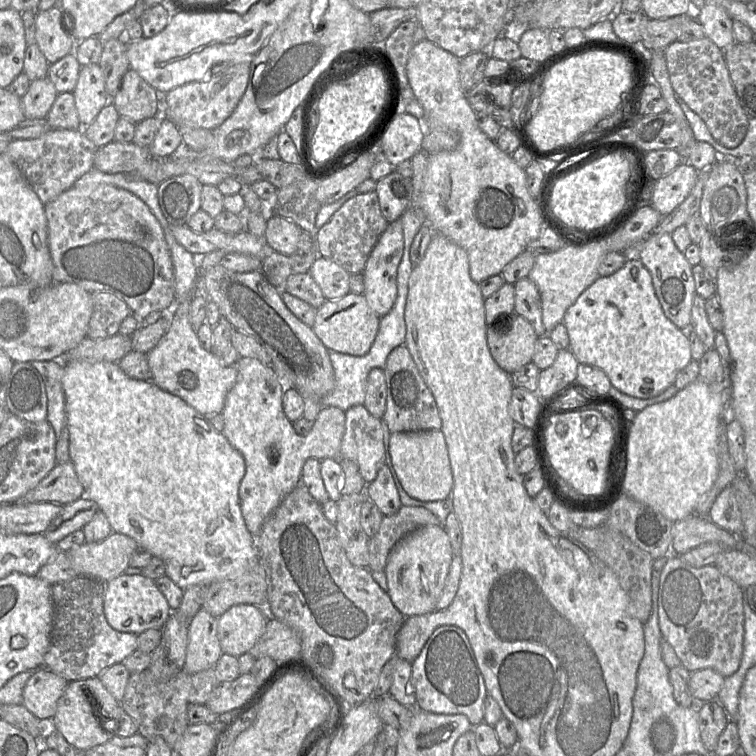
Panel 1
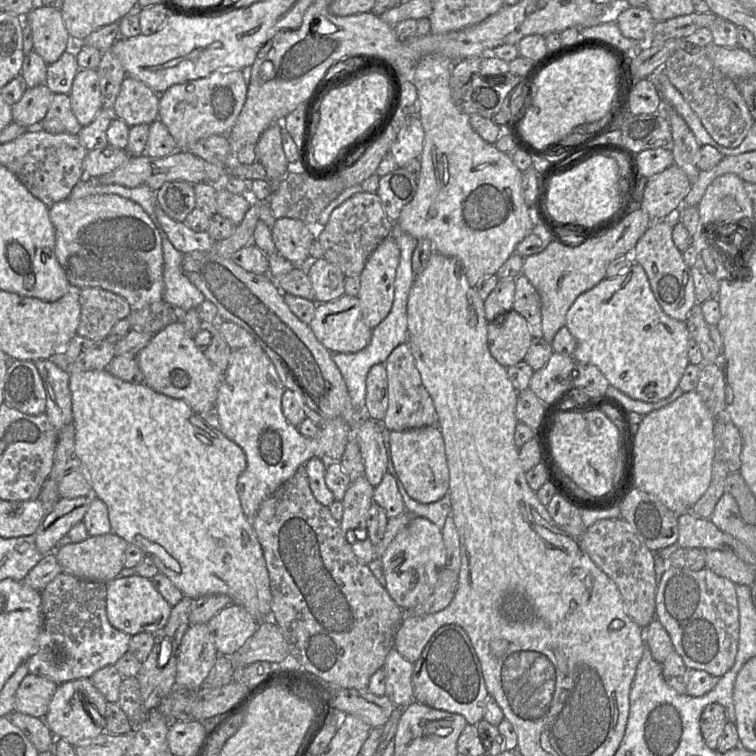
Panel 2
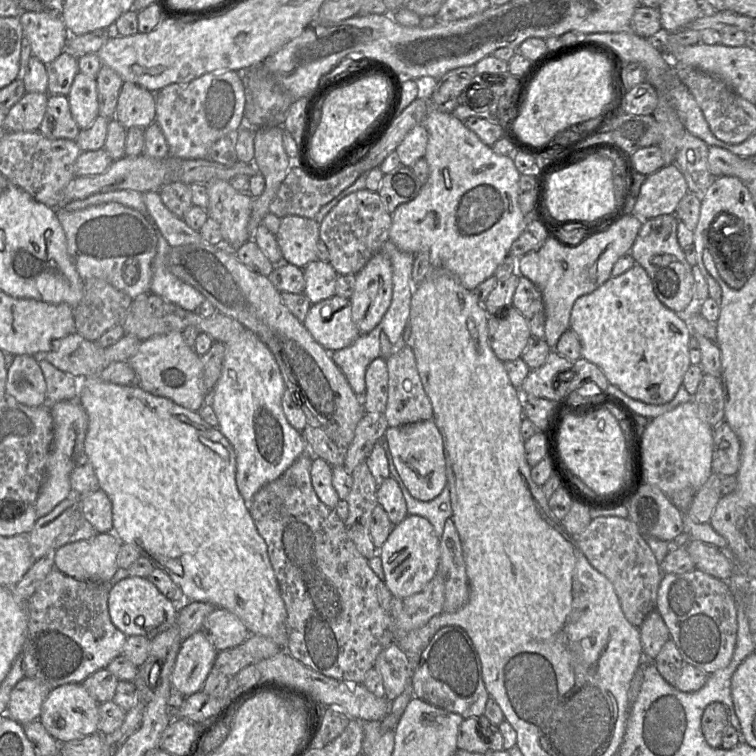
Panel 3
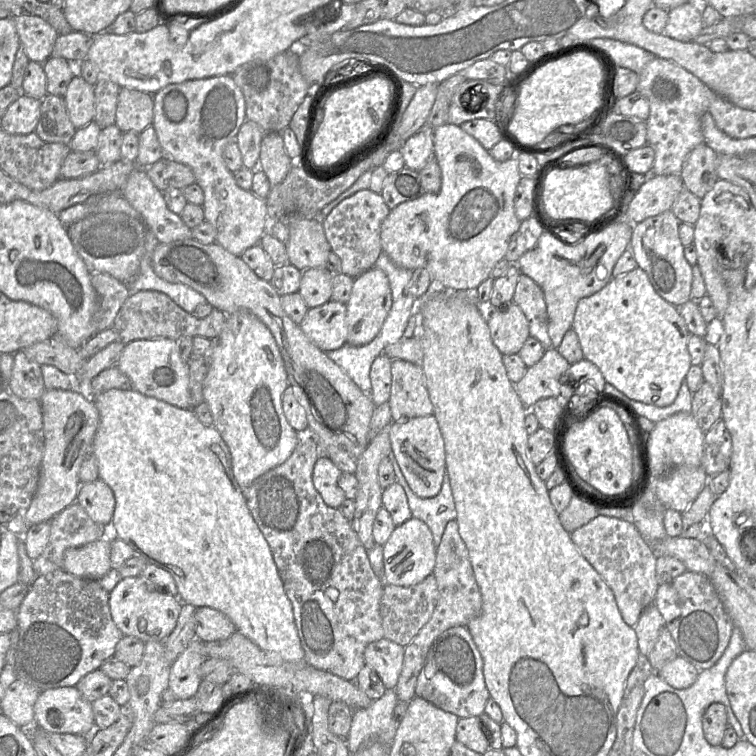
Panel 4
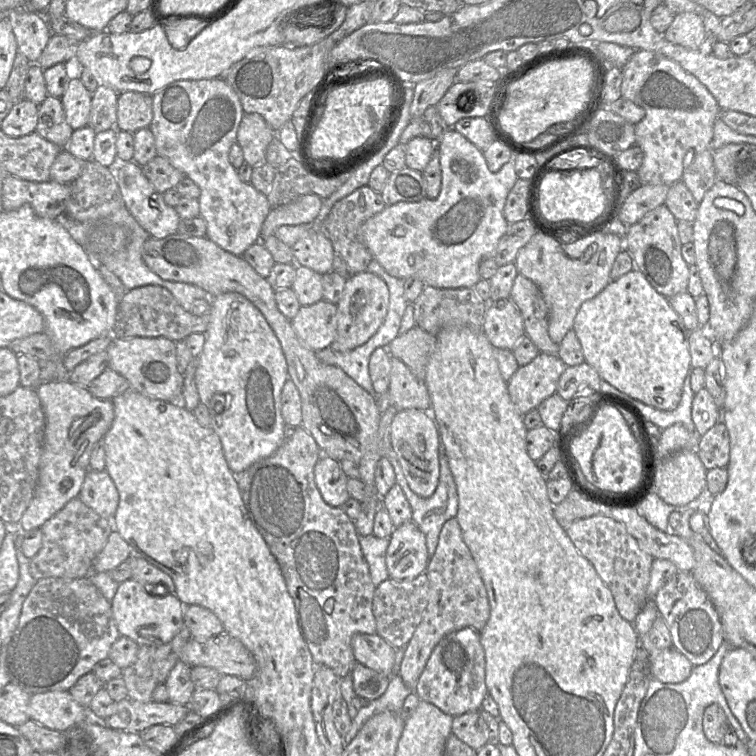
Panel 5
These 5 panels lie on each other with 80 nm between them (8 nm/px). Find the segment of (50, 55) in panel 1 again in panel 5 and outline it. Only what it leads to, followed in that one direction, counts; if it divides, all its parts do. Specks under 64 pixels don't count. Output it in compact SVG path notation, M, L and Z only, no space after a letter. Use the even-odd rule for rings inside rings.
M12 9L7 11L7 19L16 37L18 51L31 63L37 63L52 35L45 17L33 9Z

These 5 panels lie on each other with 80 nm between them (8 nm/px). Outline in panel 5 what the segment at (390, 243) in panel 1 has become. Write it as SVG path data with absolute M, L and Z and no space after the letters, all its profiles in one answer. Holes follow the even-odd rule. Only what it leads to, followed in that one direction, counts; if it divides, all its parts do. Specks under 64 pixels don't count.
M364 271L347 277L344 291L337 305L337 335L330 348L346 352L366 343L383 323L389 306L389 288L374 273Z

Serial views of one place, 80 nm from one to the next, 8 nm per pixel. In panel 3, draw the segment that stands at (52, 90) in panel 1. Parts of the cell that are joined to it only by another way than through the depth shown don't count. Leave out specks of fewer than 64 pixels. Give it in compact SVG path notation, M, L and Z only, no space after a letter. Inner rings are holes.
M27 92L6 113L3 128L7 131L37 131L44 118L48 92Z

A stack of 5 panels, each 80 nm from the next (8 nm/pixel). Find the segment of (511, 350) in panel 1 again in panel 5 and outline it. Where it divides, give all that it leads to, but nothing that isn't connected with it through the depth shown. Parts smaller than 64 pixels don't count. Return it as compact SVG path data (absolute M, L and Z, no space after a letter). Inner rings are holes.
M510 298L488 303L482 331L494 348L514 349L525 330L522 315Z

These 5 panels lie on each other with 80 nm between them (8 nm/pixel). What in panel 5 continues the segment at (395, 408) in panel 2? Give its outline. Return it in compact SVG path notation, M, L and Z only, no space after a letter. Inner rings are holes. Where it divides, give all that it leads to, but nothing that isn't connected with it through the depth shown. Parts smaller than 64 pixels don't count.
M391 357L389 383L390 404L397 411L419 409L430 411L431 399L425 382L418 379L400 359Z

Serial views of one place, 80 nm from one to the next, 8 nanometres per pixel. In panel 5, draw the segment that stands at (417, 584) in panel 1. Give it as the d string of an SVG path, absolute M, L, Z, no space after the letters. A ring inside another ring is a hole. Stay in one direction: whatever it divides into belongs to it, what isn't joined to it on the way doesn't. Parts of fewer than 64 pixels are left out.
M414 521L394 529L386 552L389 577L397 581L410 581L426 573L429 563L425 534Z

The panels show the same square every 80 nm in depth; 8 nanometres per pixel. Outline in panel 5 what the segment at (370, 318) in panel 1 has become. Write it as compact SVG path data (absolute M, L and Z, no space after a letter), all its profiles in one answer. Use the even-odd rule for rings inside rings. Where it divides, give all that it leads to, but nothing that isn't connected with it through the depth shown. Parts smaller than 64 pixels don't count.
M322 299L312 305L301 306L291 323L300 341L309 349L316 352L330 347L337 335L337 305Z

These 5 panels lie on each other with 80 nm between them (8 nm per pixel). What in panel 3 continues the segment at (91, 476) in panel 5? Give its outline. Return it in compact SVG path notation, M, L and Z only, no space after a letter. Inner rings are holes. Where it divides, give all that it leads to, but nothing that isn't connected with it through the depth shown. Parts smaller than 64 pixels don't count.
M100 488L80 496L80 510L97 533L107 533L112 527L112 503Z

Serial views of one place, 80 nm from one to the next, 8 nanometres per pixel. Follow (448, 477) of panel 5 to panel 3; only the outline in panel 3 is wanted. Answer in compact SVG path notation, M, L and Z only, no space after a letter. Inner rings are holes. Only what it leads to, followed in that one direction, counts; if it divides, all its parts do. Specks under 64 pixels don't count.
M382 440L382 442L384 443L384 450L388 460L390 476L395 479L403 493L408 515L420 515L425 517L433 525L436 535L441 537L444 531L446 520L452 517L452 505L448 480L443 491L433 500L420 501L415 499L410 494L409 490L398 474L387 443L384 440Z

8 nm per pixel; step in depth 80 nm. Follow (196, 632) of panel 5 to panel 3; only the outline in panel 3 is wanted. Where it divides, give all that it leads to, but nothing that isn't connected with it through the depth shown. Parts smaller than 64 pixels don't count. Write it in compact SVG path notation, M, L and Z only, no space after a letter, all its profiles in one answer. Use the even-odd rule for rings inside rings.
M215 608L205 618L201 631L217 651L234 648L250 636L239 617L223 608Z

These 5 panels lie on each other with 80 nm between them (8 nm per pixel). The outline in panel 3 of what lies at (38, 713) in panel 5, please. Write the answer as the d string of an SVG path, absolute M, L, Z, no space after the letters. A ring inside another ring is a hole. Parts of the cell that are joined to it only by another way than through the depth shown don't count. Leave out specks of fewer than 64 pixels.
M70 683L50 690L42 703L39 721L59 743L80 739L98 731L98 707L82 691L81 683Z

